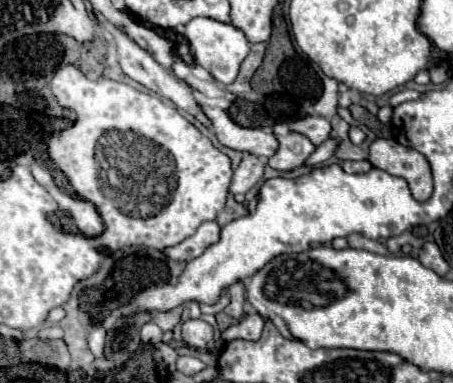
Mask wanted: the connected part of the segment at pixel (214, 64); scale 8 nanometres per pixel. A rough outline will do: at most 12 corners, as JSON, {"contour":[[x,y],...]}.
{"contour":[[217,19],[185,25],[195,61],[231,85],[251,43]]}

